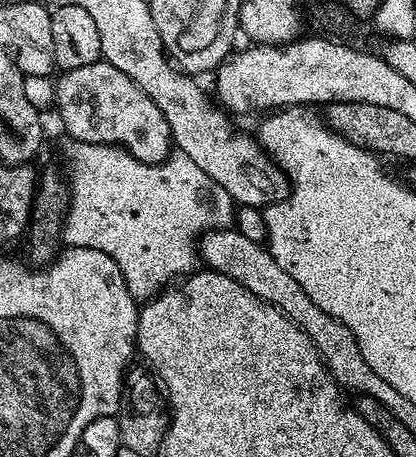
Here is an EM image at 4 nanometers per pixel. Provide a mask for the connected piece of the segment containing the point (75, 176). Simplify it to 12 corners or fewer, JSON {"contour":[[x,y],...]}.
{"contour":[[68,140],[68,246],[106,252],[137,300],[233,225],[173,152]]}

